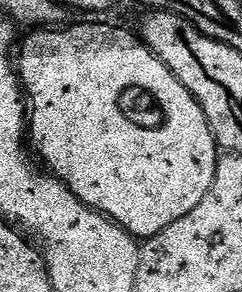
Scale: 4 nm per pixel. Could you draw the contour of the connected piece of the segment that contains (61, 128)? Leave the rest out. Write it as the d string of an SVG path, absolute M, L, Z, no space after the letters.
M73 22L66 28L32 30L27 35L24 45L22 45L22 40L18 48L18 75L22 91L30 105L30 119L26 124L26 136L30 141L31 151L35 153L38 160L38 155L40 155L39 163L51 175L58 177L83 204L90 206L95 212L107 216L109 220L122 226L134 237L157 236L162 230L166 230L166 226L174 226L174 222L178 222L178 218L186 218L186 214L190 214L190 210L194 210L194 206L198 206L198 202L202 202L202 198L206 198L206 194L214 182L218 159L218 145L210 130L210 122L206 122L206 114L200 103L192 97L190 90L186 90L186 86L182 86L182 82L178 82L175 74L145 46L139 35L132 33L131 36L124 28L115 28L112 24Z

